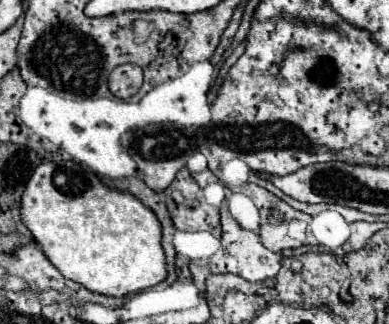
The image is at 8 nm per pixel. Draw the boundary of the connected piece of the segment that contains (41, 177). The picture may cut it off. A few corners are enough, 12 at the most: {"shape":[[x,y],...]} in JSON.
{"shape":[[44,161],[22,221],[52,265],[126,297],[168,277],[162,225],[76,161]]}

